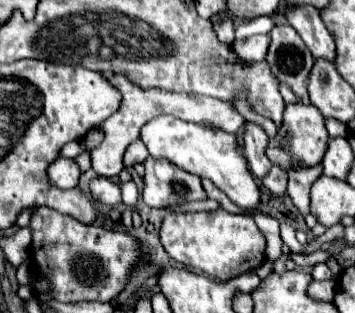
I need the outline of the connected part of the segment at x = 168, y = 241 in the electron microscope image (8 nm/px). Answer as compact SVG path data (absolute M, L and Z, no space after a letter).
M226 210L216 212L184 212L168 214L162 220L160 242L164 250L182 266L204 272L220 282L228 282L242 272L250 272L262 266L266 240L256 222L248 214L230 214Z

